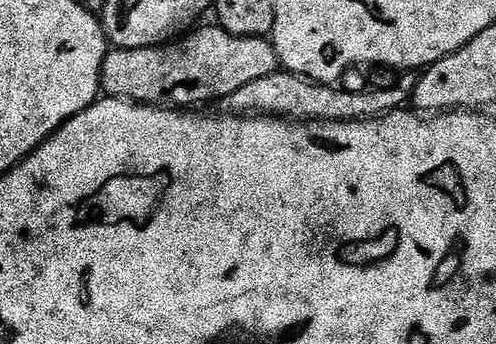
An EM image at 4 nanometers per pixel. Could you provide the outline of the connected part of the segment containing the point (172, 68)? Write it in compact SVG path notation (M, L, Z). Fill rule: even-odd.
M216 24L194 29L182 42L147 48L110 49L103 60L101 88L110 98L125 98L147 106L197 108L200 102L220 103L254 80L279 69L277 53L269 38L235 36Z

